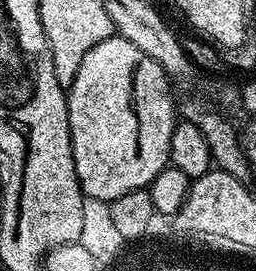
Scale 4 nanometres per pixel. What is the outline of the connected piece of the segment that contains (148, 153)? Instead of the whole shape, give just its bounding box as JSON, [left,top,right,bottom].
[67,36,179,203]

